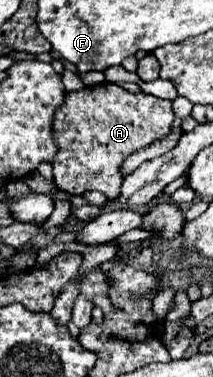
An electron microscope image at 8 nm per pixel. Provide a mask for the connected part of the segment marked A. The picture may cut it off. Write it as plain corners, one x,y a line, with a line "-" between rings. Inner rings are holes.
105,82
105,84
93,86
93,88
67,92
63,104
57,108
57,112
53,116
53,130
57,132
57,134
53,134
53,140
57,146
57,154
53,158
55,186
71,196
81,196
89,190
97,190
97,192
103,192
109,200
115,200
121,190
121,182
123,182
123,176
121,176
123,160
129,154
137,152
139,148
145,148
151,142
167,136
173,120
175,120
175,114
173,114
169,100
147,96
143,92
131,94
115,84

